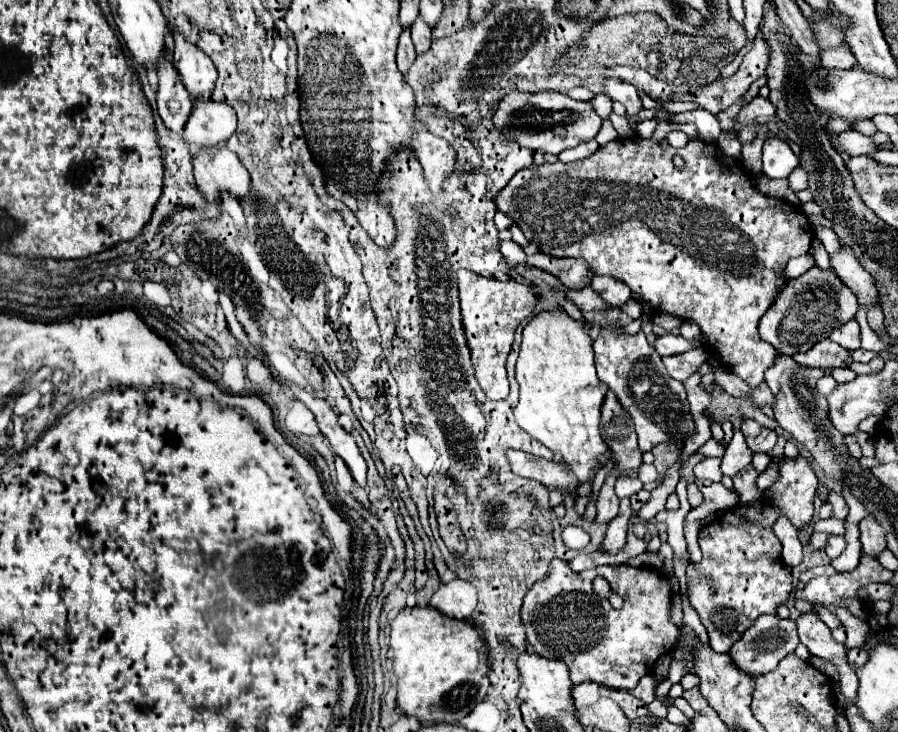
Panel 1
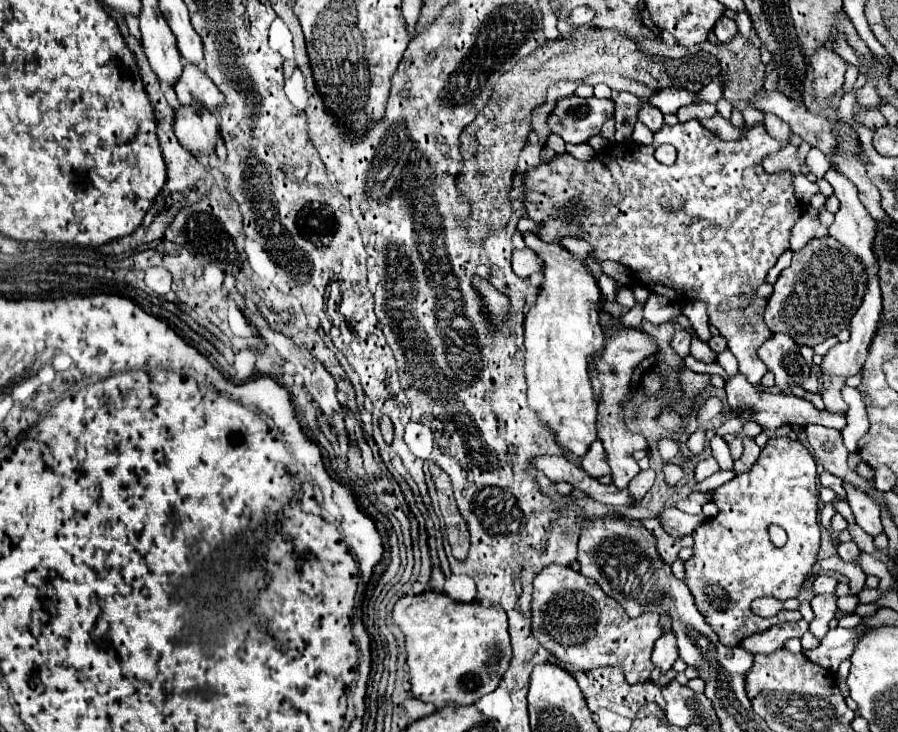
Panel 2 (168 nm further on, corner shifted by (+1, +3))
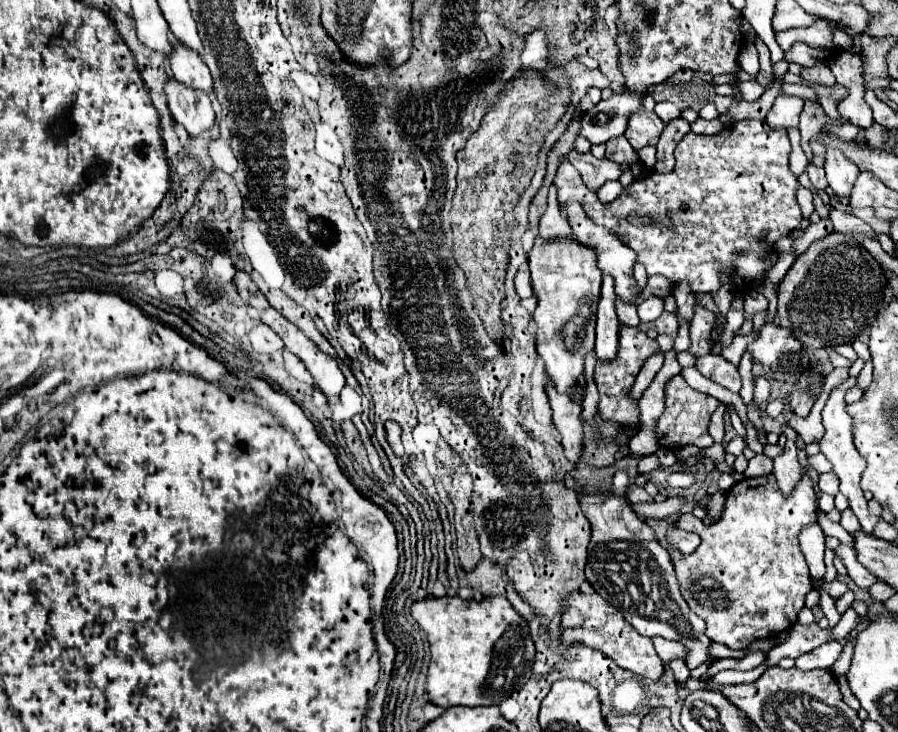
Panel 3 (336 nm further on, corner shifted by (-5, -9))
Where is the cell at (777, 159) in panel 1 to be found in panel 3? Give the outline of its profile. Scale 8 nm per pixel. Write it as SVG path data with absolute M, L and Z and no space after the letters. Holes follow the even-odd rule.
M779 94L767 114L767 124L771 128L787 128L787 126L799 126L799 112L803 110L803 98Z

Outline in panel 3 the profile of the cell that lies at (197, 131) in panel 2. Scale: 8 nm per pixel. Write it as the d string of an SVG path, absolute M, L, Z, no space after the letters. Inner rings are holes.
M167 80L167 102L171 116L177 124L181 124L189 136L201 136L215 126L215 110L207 94L199 90L189 90L179 82Z

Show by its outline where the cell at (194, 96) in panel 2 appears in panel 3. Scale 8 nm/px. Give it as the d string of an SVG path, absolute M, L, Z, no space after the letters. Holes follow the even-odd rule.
M177 44L169 62L171 62L173 78L177 82L181 82L193 90L213 92L213 78L209 74L209 68L197 54L193 54L191 50L185 50L185 46Z

